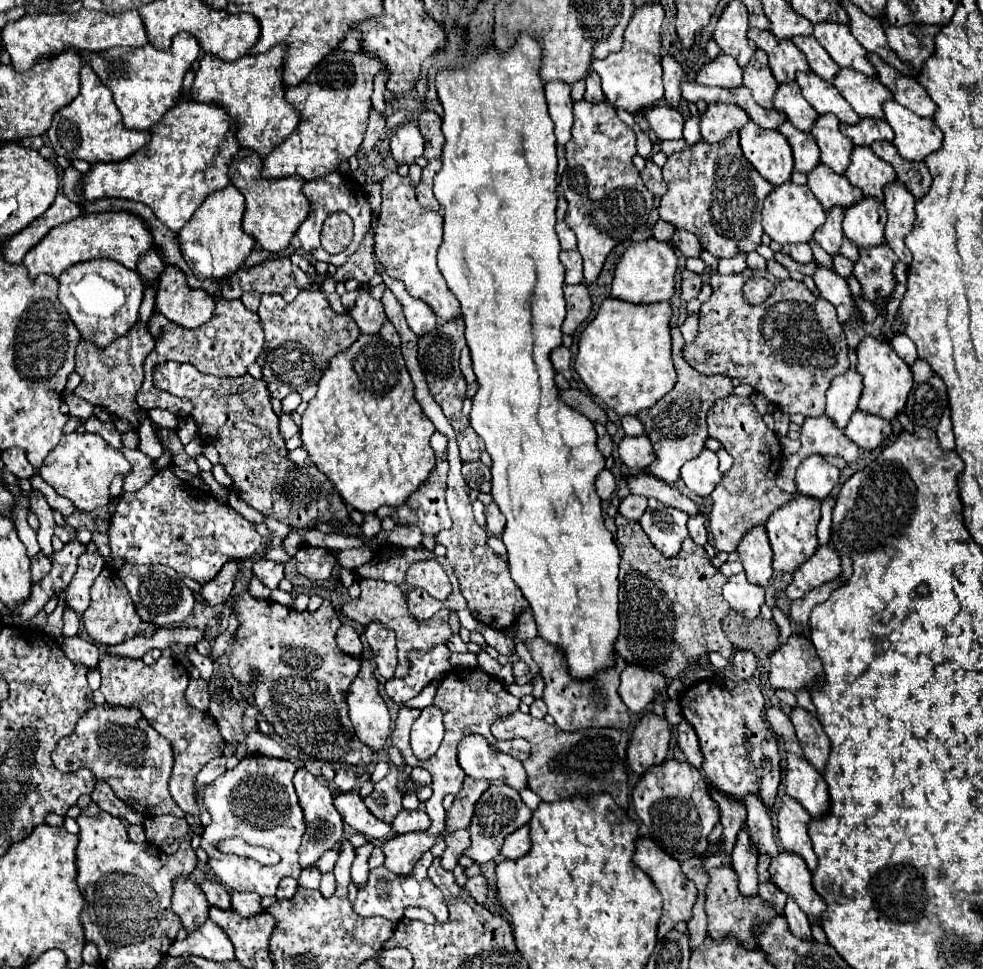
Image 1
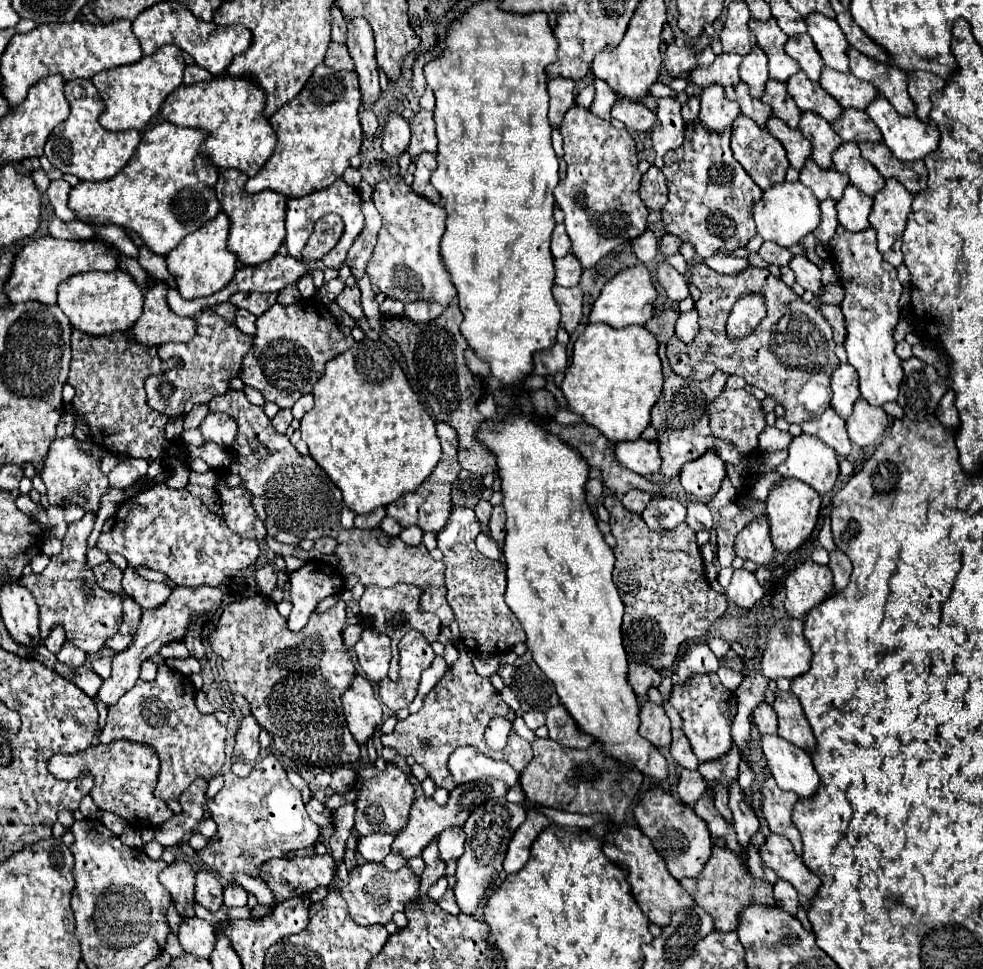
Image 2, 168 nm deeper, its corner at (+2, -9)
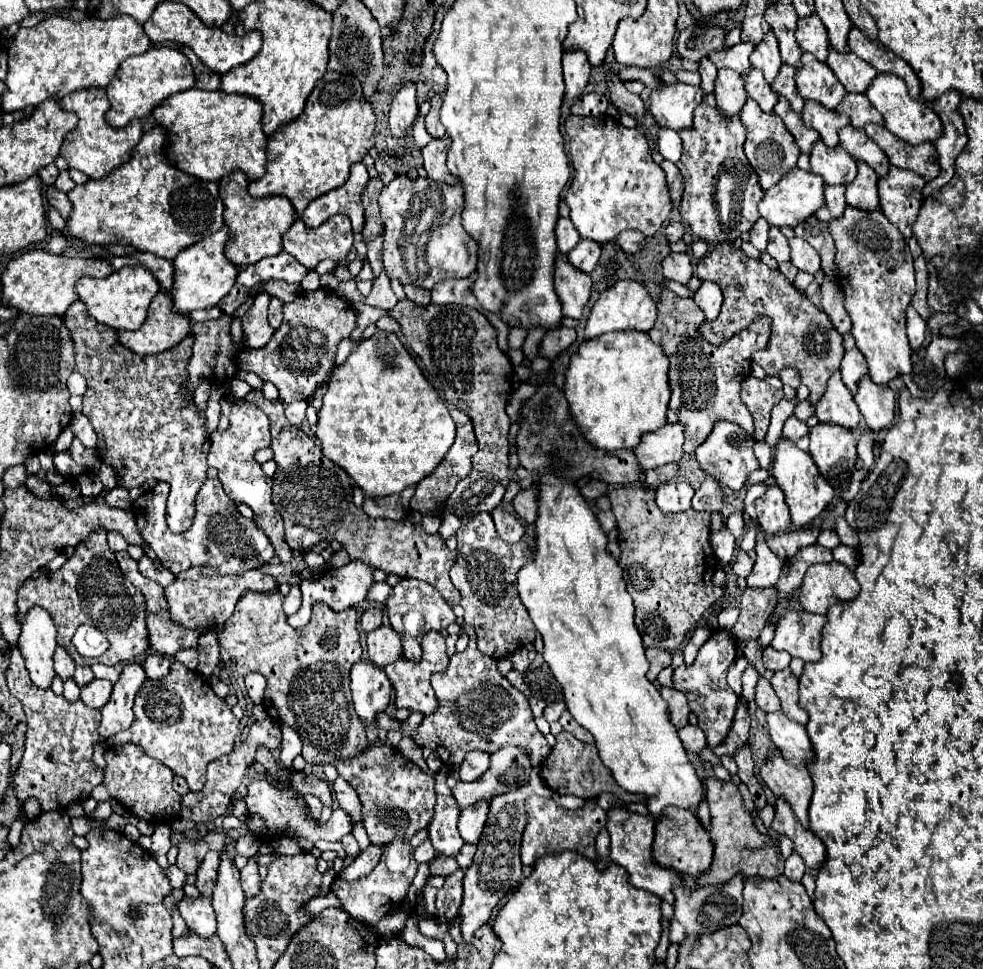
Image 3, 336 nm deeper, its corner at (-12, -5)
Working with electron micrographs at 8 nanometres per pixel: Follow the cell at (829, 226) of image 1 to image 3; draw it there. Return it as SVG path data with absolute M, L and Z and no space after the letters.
M825 186L825 204L823 204L823 210L815 214L815 218L829 222L831 218L839 218L845 206L847 206L845 186Z

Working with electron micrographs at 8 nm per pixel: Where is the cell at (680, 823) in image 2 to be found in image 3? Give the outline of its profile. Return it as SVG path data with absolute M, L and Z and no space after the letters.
M673 806L663 812L663 818L655 824L653 860L663 868L671 868L675 872L685 872L685 874L701 874L709 870L713 860L713 844L695 814Z

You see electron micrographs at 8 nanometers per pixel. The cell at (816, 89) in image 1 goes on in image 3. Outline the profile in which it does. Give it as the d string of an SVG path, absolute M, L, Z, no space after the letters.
M809 52L801 56L801 62L803 66L795 74L799 94L803 98L821 102L829 110L835 110L835 106L845 96L845 88L839 84L839 80L835 80L831 68L825 62L815 60L815 56Z

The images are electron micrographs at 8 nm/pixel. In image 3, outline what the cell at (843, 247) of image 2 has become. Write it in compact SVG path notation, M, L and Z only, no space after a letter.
M847 206L839 220L829 220L835 240L837 280L845 294L845 310L851 316L851 334L867 358L869 376L875 384L911 372L911 348L905 334L905 310L915 294L913 256L903 234L881 210L859 210Z

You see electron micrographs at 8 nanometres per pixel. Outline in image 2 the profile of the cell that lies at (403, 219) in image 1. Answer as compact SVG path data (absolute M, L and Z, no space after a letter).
M401 176L379 182L373 188L373 202L383 216L383 226L379 230L373 258L367 264L371 284L375 284L385 296L397 298L403 304L413 300L437 300L437 304L447 308L457 296L457 290L449 282L449 274L439 256L439 240L445 232L443 206L431 204L415 194Z

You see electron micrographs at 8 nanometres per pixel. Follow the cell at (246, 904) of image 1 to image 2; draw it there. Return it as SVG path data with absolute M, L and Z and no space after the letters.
M225 886L223 890L225 906L245 906L247 904L247 892L241 886Z

